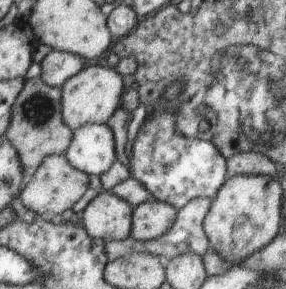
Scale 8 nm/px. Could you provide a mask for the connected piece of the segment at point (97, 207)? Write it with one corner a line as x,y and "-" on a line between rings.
101,191
82,211
87,236
102,241
124,241
130,237
130,205
120,197

